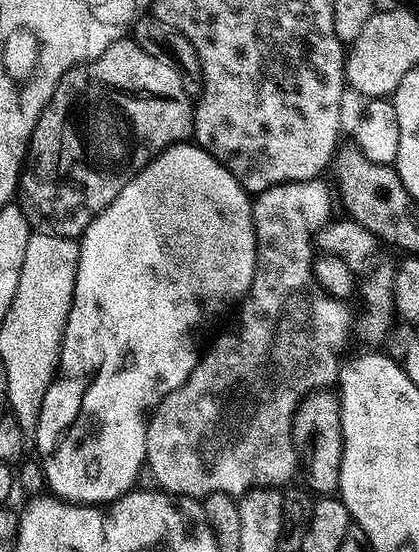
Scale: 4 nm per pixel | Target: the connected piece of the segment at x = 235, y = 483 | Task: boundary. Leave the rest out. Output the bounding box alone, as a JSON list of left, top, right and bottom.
[146,178,354,500]

